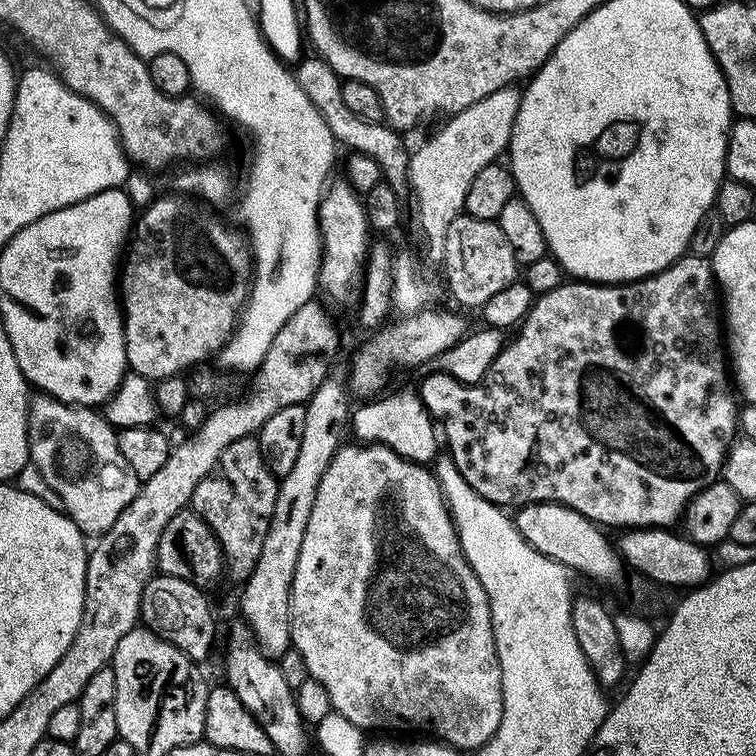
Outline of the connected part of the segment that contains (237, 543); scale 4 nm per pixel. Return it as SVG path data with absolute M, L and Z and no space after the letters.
M256 436L230 442L224 451L222 471L202 478L202 482L194 486L191 511L199 514L218 538L227 575L232 575L237 582L248 579L254 562L258 562L258 554L262 554L262 542L266 539L266 530L270 530L270 514L274 514L279 489L278 478L266 466Z

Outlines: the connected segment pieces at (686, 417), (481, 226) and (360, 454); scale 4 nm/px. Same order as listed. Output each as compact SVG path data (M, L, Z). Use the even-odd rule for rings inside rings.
M685 254L679 260L675 260L670 267L654 273L653 276L647 276L641 280L629 280L626 284L594 284L587 280L576 280L575 282L559 284L554 290L550 290L550 294L542 294L533 299L531 310L520 321L514 335L516 337L513 340L511 337L505 343L504 349L498 354L498 358L494 358L494 362L490 362L490 370L486 370L486 374L476 384L460 384L454 378L450 378L450 374L439 370L433 370L421 384L418 384L421 402L425 404L432 419L442 429L443 439L445 441L448 439L447 455L451 456L454 466L458 466L458 474L462 474L462 478L467 484L475 492L482 494L482 498L486 498L492 504L501 506L509 506L508 504L516 504L515 506L526 504L564 504L568 508L578 510L578 514L582 514L588 520L592 520L608 530L611 529L610 527L616 528L615 530L668 528L672 526L675 520L677 523L681 519L684 509L687 508L688 504L699 492L706 490L706 486L715 484L717 480L721 479L728 447L732 445L733 440L737 439L738 436L738 403L736 404L737 397L734 395L734 384L730 379L730 364L726 359L726 340L722 335L722 312L718 307L716 274L712 271L712 261L709 257Z
M467 214L454 218L454 222L450 222L450 230L446 230L444 235L442 251L448 292L461 304L461 309L483 309L484 304L494 298L494 294L517 283L518 265L514 250L510 250L510 242L506 242L495 220L483 220Z
M345 443L334 454L330 466L326 466L326 474L322 474L322 482L318 482L318 494L314 494L314 510L310 510L310 522L306 522L302 550L298 550L298 566L294 566L290 626L292 648L305 660L309 677L326 688L332 703L331 711L360 729L393 728L396 732L404 732L407 728L417 728L420 732L429 732L432 735L429 737L450 748L478 750L491 738L494 730L498 730L498 722L502 722L502 670L496 653L492 611L486 590L482 590L482 582L478 582L474 570L462 554L456 527L448 513L448 502L435 475L425 465L400 457L386 445Z

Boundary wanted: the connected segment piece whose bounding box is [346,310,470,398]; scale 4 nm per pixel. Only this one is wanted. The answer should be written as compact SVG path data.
M425 310L415 314L404 314L391 321L389 326L381 327L373 331L372 336L356 353L352 356L352 373L346 376L346 383L353 397L376 398L385 391L384 383L388 380L388 375L392 372L392 367L396 368L416 368L419 364L424 364L427 360L435 361L454 342L458 342L463 336L468 335L470 325L456 312L432 312Z

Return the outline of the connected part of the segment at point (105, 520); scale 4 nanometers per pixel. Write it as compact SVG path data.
M36 394L31 397L28 405L28 454L30 463L38 466L42 478L58 494L59 507L85 534L103 534L114 526L118 514L130 506L134 494L138 494L142 483L126 458L122 458L122 450L118 450L117 429L113 428L95 407L79 404L64 404L52 396Z

